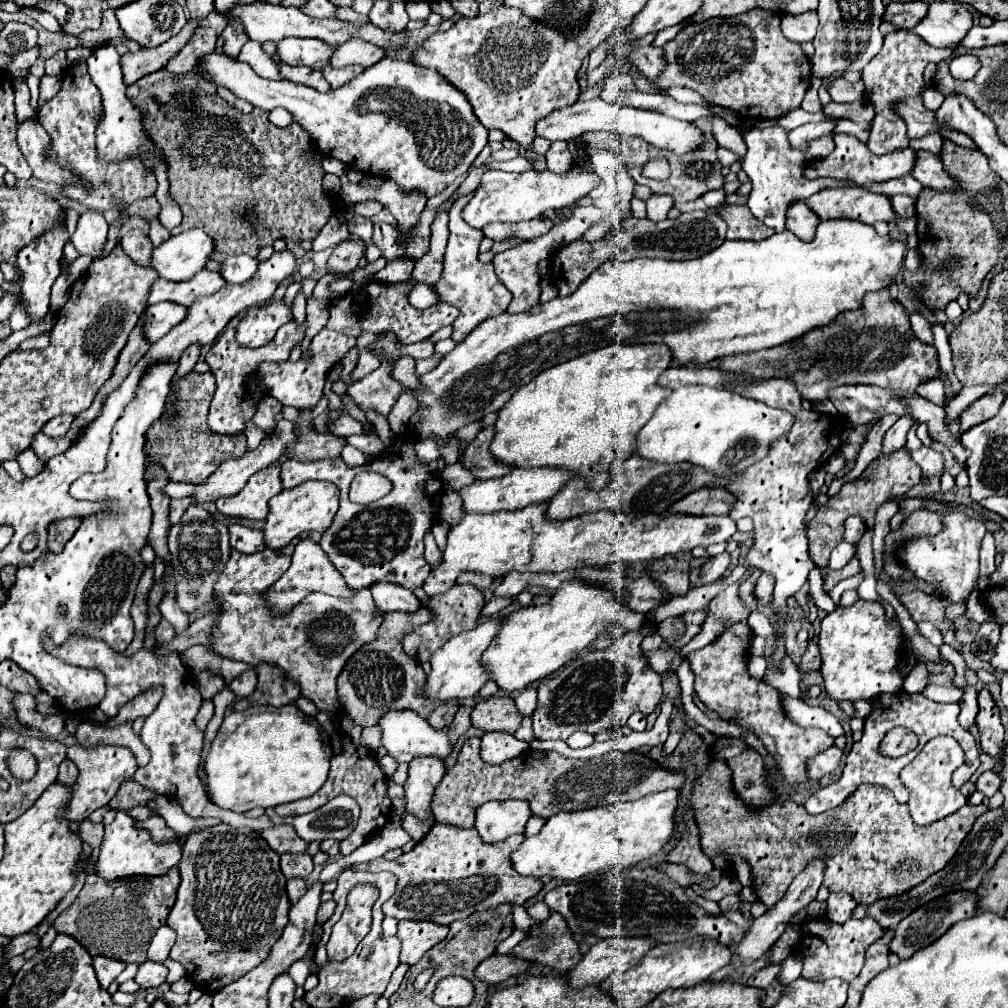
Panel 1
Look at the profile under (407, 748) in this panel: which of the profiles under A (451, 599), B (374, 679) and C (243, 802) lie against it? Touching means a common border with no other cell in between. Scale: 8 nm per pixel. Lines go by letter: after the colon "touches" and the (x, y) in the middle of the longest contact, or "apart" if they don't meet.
A: apart
B: touches (413, 712)
C: apart

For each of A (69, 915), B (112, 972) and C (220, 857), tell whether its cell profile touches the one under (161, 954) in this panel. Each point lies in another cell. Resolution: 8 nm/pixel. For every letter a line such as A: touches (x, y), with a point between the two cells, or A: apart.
A: touches (151, 939)
B: apart
C: touches (175, 937)

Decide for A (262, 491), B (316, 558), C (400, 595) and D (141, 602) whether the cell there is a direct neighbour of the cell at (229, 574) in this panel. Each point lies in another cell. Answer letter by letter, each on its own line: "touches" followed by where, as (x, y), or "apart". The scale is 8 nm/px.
A: apart
B: touches (302, 600)
C: touches (374, 602)
D: apart

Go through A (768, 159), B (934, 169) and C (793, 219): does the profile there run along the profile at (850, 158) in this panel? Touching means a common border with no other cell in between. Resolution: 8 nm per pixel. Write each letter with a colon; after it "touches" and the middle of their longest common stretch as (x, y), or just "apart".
A: touches (819, 177)
B: touches (914, 161)
C: apart

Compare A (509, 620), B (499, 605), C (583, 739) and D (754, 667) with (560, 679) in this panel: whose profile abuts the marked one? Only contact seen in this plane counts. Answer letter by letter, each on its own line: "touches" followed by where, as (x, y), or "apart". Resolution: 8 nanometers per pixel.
A: touches (561, 667)
B: apart
C: touches (582, 731)
D: apart

